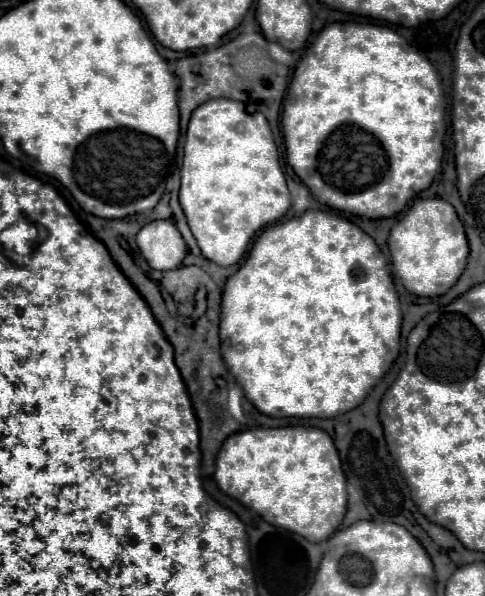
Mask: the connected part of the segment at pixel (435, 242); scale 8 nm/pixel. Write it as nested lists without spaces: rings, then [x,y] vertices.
[[[416,199],[406,215],[390,229],[388,249],[392,255],[394,275],[418,297],[444,295],[462,275],[468,257],[468,241],[454,207],[440,199]]]

